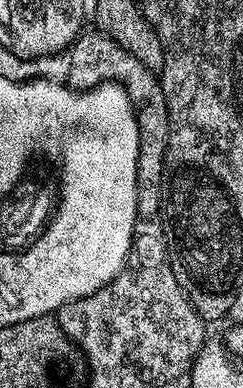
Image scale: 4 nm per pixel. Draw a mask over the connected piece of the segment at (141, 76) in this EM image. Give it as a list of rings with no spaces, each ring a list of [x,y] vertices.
[[[98,30],[84,31],[75,37],[74,44],[69,49],[69,74],[65,81],[68,89],[76,88],[79,92],[87,92],[90,88],[95,88],[98,84],[107,84],[112,80],[115,84],[124,84],[127,87],[126,95],[135,103],[138,109],[139,118],[139,210],[140,213],[146,214],[151,208],[151,203],[156,203],[157,188],[155,192],[154,184],[160,183],[161,177],[165,172],[165,164],[161,157],[167,150],[167,135],[169,134],[169,118],[167,117],[167,103],[163,93],[162,83],[157,82],[157,76],[150,68],[146,68],[133,54],[122,48],[113,38],[109,38],[104,32]]]

